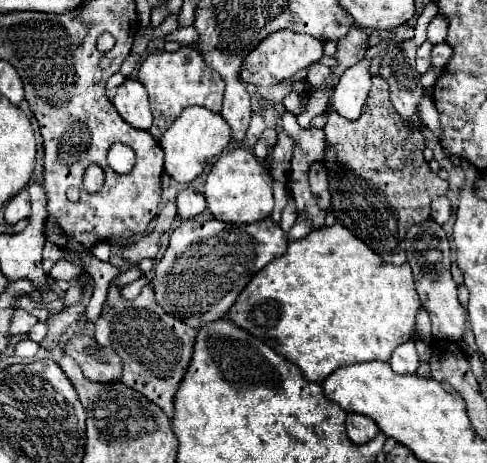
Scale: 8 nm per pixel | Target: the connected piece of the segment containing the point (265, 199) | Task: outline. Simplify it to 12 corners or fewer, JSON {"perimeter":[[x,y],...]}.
{"perimeter":[[246,148],[212,164],[204,196],[214,218],[270,216],[272,182]]}

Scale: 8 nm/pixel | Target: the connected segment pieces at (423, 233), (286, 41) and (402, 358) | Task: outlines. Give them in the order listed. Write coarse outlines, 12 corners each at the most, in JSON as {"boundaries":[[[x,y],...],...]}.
{"boundaries":[[[432,218],[408,230],[406,256],[432,334],[460,340],[466,310],[450,246]],[[274,32],[246,56],[242,82],[274,86],[322,58],[314,36]],[[414,342],[392,352],[390,366],[396,374],[414,374],[418,354]]]}

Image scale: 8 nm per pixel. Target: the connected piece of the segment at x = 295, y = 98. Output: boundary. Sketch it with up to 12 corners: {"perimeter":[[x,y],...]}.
{"perimeter":[[291,92],[282,103],[297,116],[306,109],[308,96]]}

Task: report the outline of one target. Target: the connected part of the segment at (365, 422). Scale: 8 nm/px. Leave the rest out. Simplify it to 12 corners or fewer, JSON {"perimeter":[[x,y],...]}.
{"perimeter":[[346,416],[354,444],[366,444],[380,432],[368,416]]}

